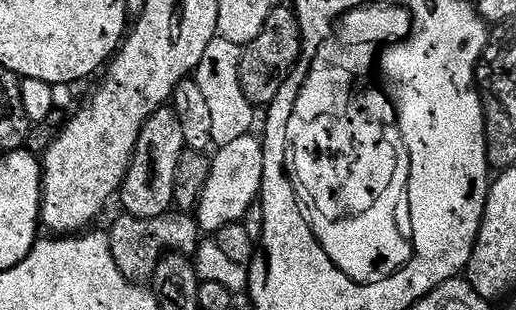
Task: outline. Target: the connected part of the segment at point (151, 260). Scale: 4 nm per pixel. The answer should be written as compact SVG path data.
M168 211L159 217L128 217L119 218L109 228L111 254L126 277L139 279L143 272L154 270L159 258L174 251L184 255L194 254L200 240L201 230L198 220L183 211Z

